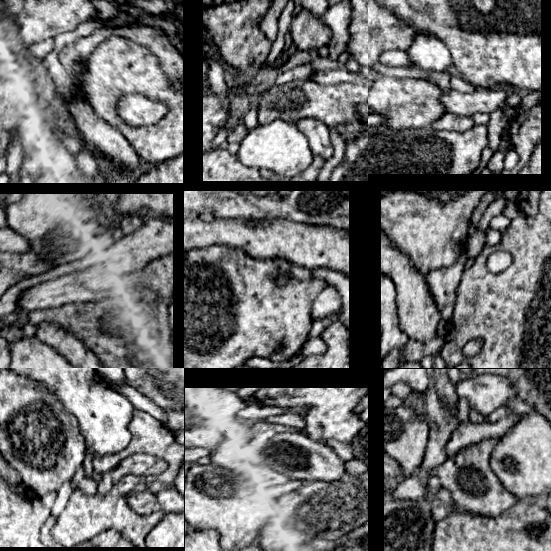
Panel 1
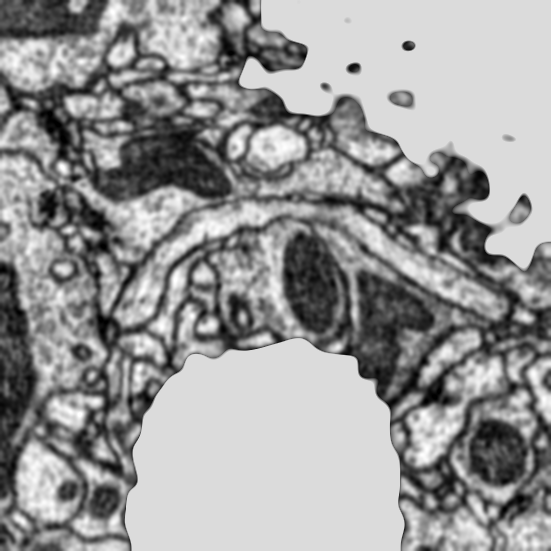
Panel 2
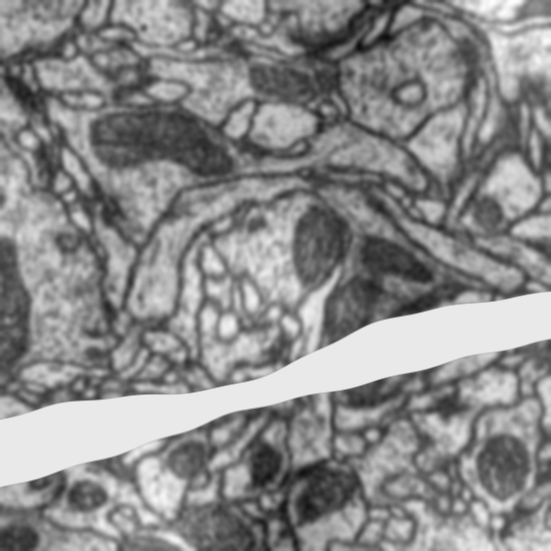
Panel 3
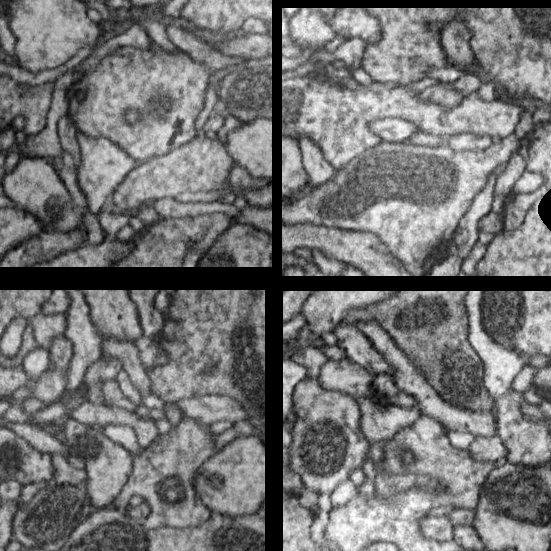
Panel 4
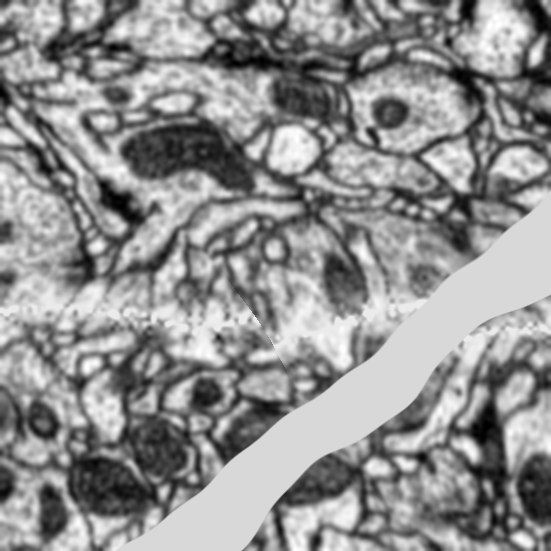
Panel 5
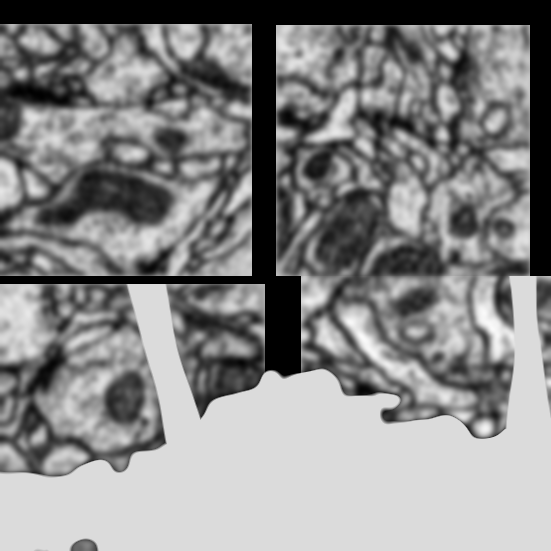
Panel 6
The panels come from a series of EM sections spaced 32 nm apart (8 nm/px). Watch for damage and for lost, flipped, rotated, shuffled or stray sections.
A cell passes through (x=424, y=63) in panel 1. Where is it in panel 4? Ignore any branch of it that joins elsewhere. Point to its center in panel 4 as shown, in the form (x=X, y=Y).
(x=456, y=42)

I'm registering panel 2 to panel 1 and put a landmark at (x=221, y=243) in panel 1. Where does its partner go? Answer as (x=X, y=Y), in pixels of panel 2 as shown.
(x=286, y=217)

